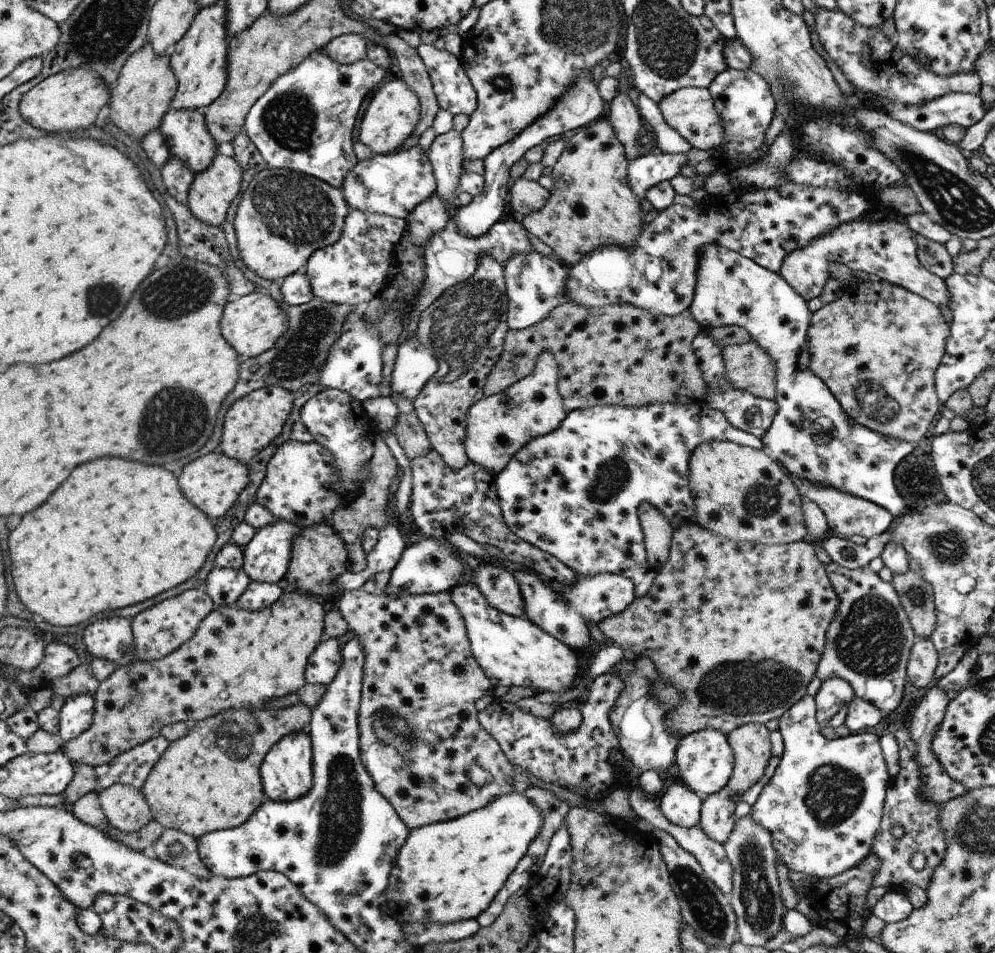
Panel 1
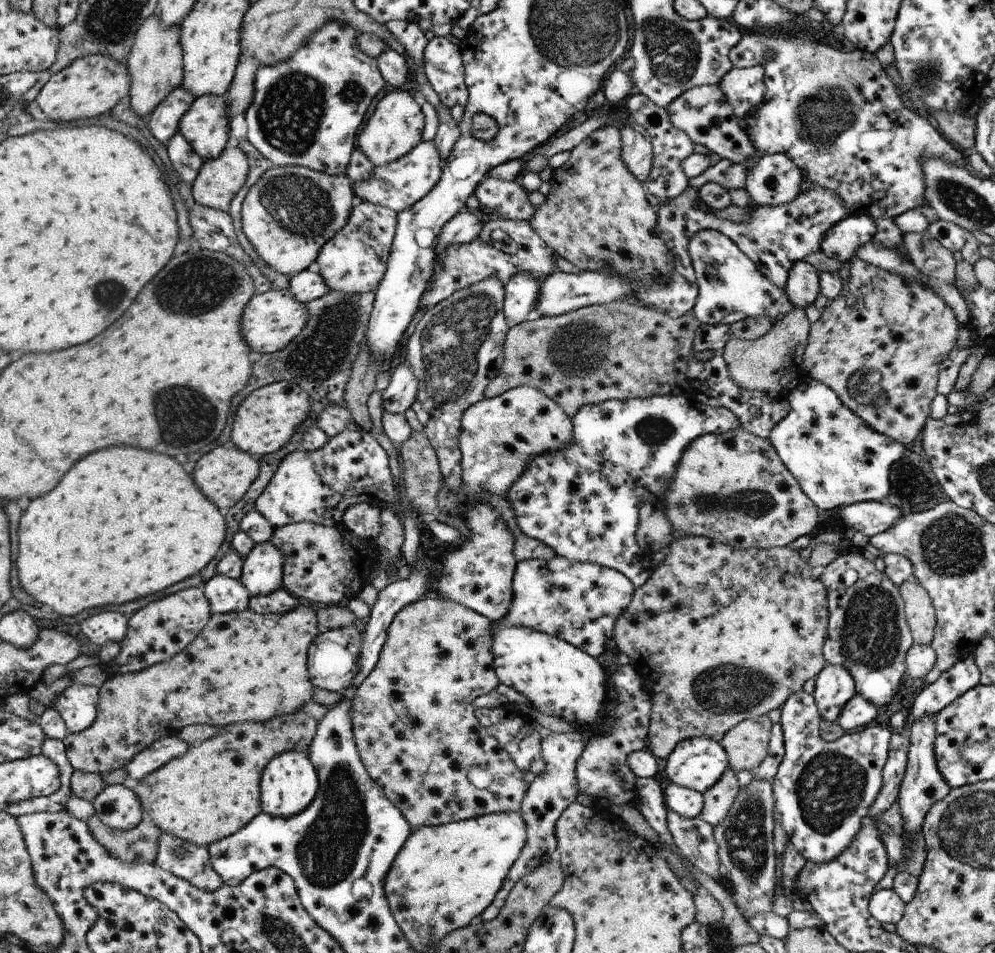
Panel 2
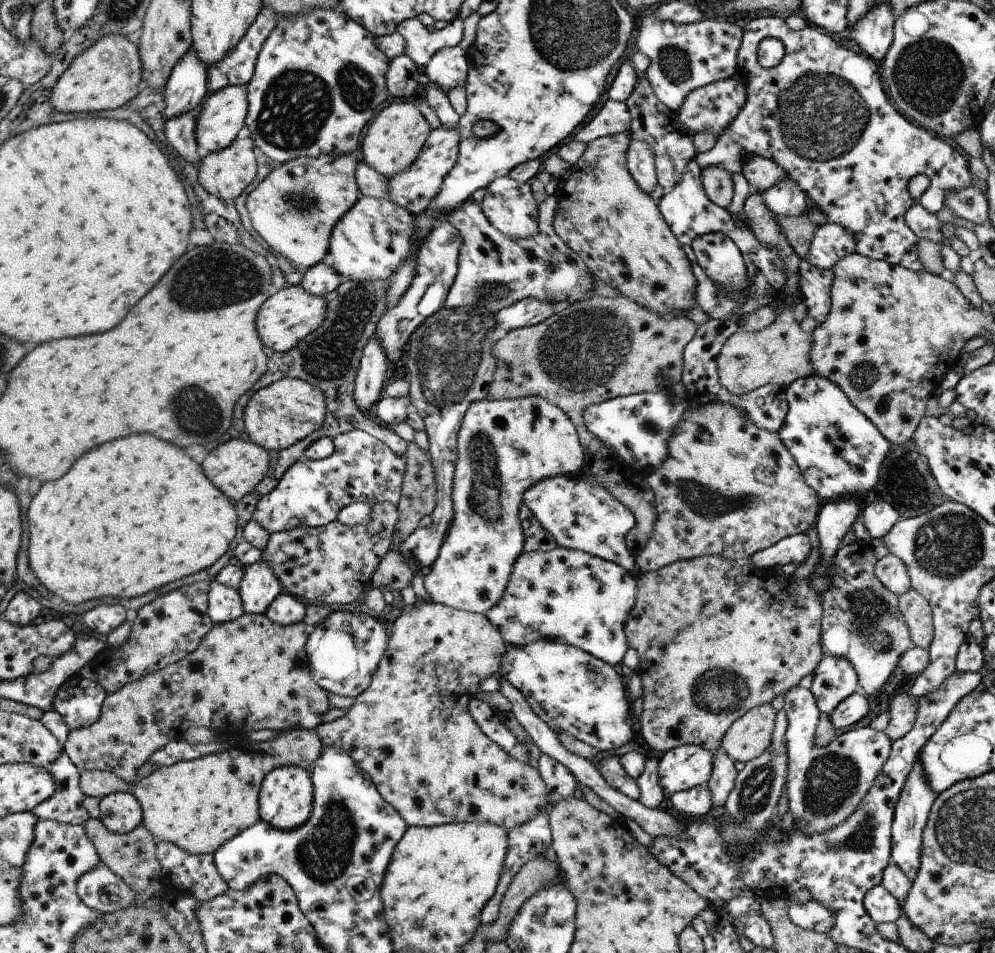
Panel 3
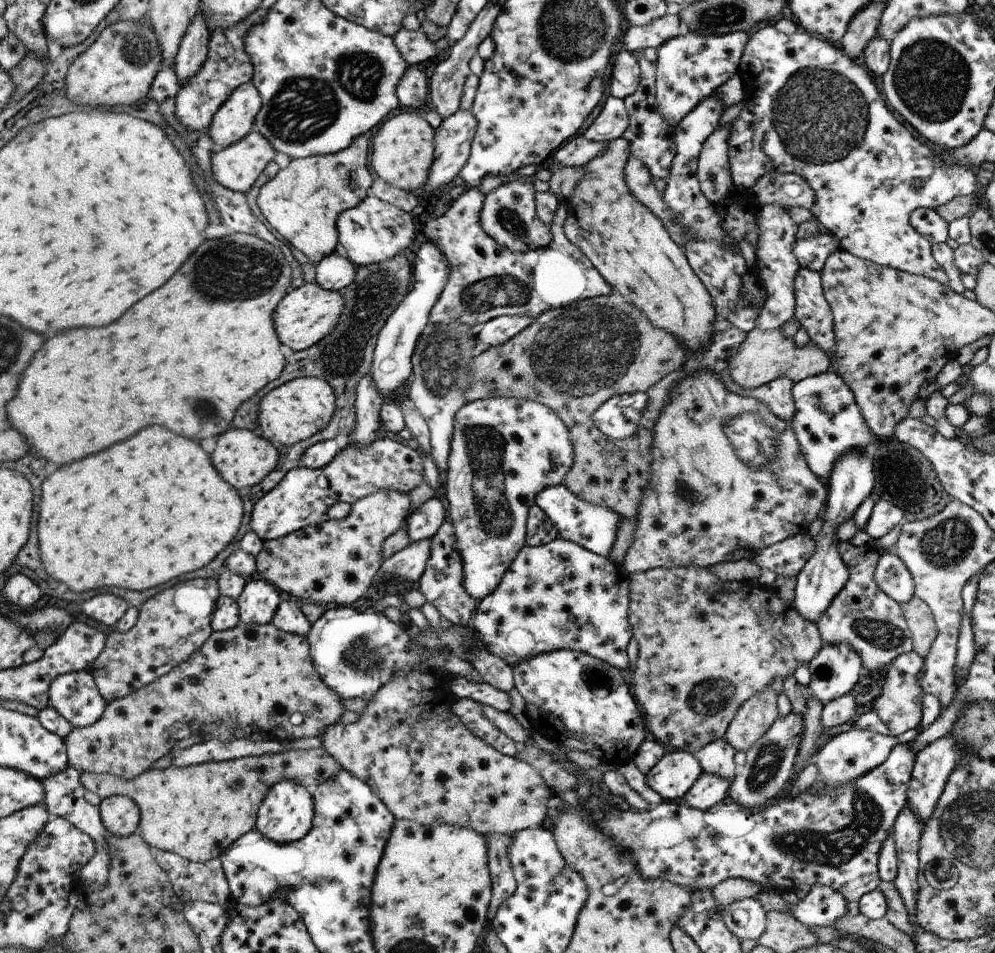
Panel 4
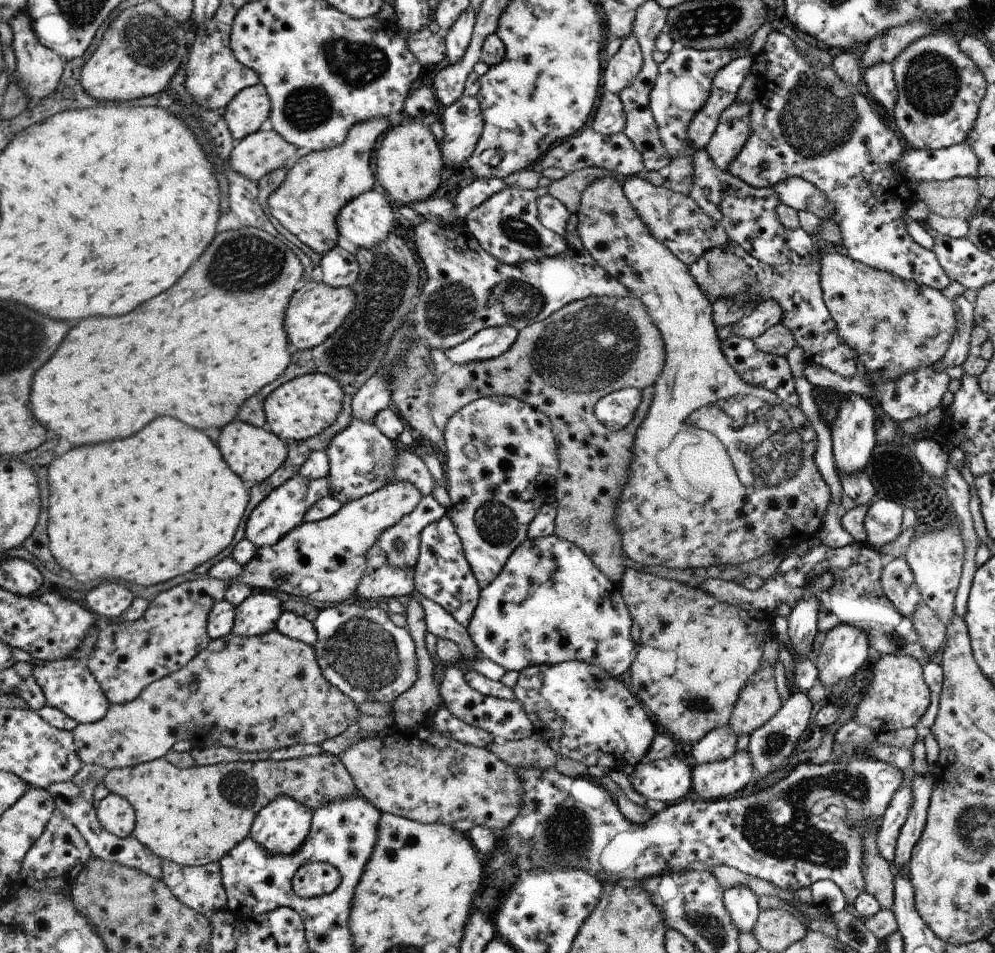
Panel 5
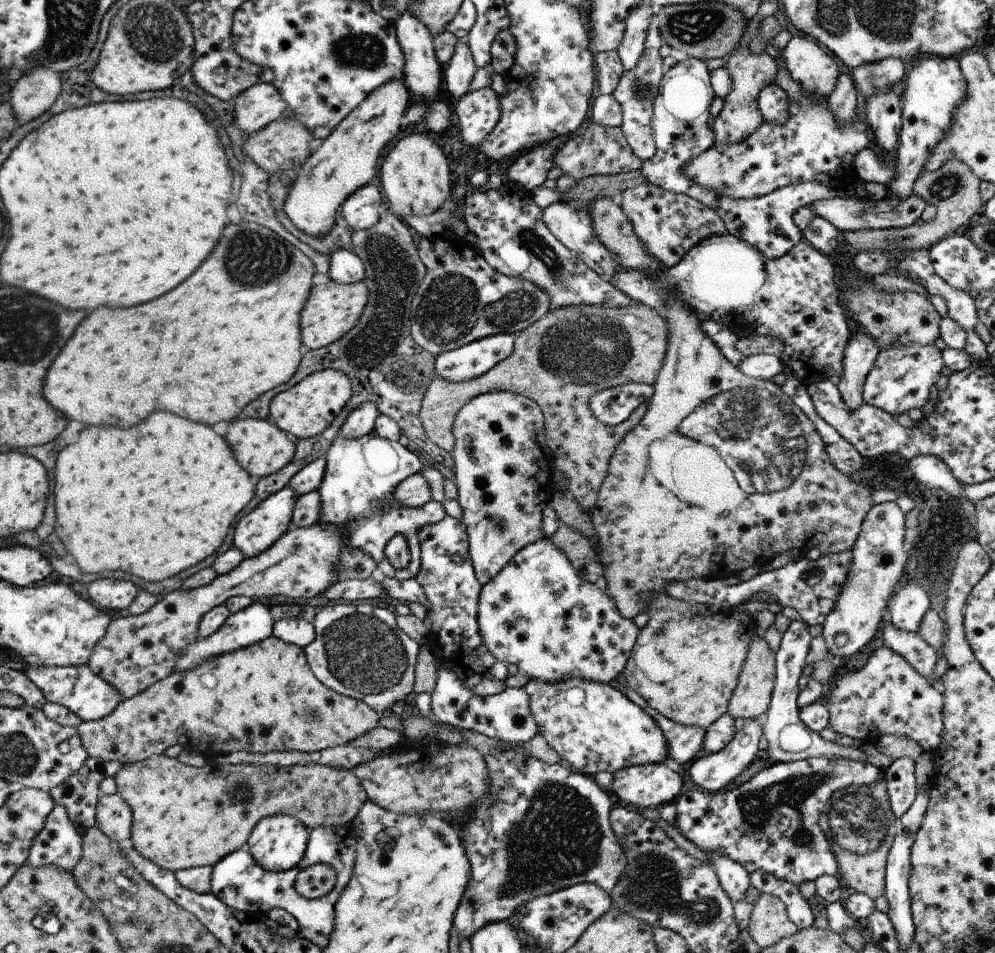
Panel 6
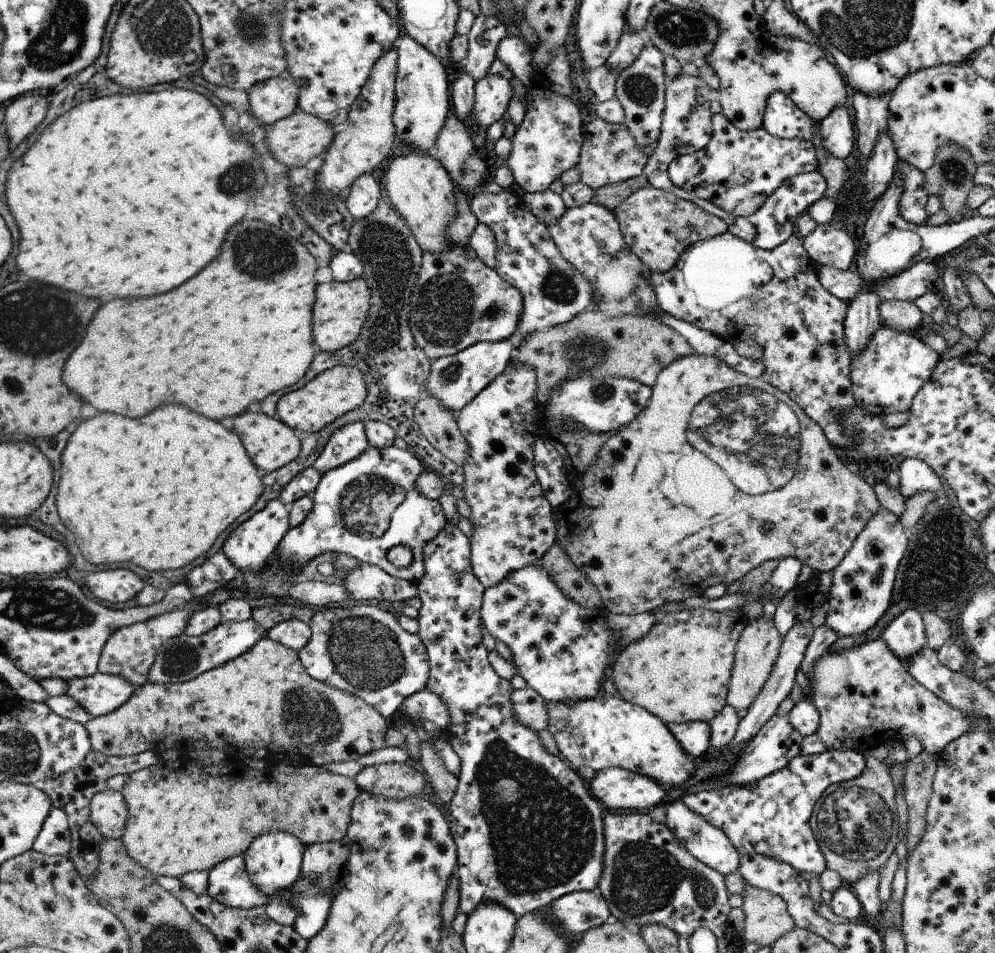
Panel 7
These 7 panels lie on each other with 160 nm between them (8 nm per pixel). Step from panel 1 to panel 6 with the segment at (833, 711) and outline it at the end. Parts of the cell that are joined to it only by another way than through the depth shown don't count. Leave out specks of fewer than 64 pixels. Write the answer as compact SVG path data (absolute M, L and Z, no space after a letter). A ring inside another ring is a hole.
M896 502L873 505L862 522L860 535L851 549L852 564L846 584L842 586L834 610L823 624L822 637L828 652L839 666L878 636L887 619L885 611L888 600L903 576L908 557L908 547L904 541L905 528L904 512Z

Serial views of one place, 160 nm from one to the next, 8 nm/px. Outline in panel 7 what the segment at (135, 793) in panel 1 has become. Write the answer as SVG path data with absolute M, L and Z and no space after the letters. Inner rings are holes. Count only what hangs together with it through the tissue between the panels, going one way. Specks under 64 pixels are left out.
M106 788L98 791L89 802L92 824L104 838L120 839L128 822L128 803L120 791Z

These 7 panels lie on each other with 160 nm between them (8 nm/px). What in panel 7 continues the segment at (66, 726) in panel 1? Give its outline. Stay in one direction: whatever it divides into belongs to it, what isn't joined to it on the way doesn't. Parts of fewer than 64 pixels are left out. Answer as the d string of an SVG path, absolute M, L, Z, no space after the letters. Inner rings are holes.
M94 675L67 681L67 694L74 697L93 717L108 714L120 708L136 690L123 676Z

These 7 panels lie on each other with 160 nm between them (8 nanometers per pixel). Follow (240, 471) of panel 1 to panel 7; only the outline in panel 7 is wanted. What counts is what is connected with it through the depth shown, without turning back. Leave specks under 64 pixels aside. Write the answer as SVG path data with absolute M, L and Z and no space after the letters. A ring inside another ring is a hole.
M245 411L240 418L234 418L234 432L240 437L248 456L253 459L261 474L272 473L288 465L301 453L300 440L294 428L282 422L277 416Z

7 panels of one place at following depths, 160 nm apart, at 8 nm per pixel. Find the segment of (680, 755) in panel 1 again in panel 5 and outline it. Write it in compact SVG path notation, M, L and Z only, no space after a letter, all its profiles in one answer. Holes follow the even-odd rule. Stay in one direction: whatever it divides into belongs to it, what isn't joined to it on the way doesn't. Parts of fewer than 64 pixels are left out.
M676 755L655 761L640 762L628 776L630 784L647 800L662 801L668 806L684 798L693 787L690 768Z

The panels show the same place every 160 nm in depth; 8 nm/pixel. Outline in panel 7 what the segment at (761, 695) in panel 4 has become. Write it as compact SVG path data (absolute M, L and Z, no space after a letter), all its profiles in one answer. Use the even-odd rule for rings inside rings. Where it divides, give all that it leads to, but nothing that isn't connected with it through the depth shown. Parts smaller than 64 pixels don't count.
M765 617L747 620L735 648L735 661L729 680L728 704L737 711L742 708L748 709L762 690L770 672L772 672L776 657L779 655L782 639L783 636L776 629L773 620L768 620Z

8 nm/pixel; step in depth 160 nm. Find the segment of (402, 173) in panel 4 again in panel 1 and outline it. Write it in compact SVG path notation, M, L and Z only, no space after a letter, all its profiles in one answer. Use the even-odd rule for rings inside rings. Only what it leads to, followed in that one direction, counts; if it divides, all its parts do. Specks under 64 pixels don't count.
M392 80L376 91L359 122L358 138L374 155L387 155L402 150L401 146L413 136L418 121L421 120L417 93L401 80Z

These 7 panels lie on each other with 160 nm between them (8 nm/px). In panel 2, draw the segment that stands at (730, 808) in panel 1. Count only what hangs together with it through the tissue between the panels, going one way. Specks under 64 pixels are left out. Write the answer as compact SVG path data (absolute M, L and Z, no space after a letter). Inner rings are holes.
M729 768L717 785L703 793L703 810L700 818L712 827L718 826L728 816L738 794L737 774Z

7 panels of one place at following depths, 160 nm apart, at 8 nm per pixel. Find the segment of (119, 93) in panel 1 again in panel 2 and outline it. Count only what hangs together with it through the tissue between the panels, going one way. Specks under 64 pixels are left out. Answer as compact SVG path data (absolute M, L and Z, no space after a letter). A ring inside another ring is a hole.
M156 12L137 32L136 44L128 55L126 66L133 80L128 100L130 108L138 117L148 117L172 94L184 81L184 48L181 46L181 26L166 28L161 22L161 14Z

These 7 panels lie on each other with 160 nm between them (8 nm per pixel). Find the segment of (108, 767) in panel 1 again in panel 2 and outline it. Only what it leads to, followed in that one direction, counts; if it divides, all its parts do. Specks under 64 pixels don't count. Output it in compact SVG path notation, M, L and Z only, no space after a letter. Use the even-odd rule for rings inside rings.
M178 734L166 736L154 742L149 749L142 750L122 770L126 770L129 782L135 783L148 776L148 774L155 772L160 766L164 766L170 760L186 754L188 748L189 745L184 740L181 740Z

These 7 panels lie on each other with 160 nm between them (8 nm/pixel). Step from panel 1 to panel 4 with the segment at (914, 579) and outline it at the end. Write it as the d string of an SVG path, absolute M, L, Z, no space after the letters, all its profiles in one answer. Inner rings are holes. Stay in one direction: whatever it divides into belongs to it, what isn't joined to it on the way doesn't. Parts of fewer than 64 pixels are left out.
M914 596L902 606L903 616L913 641L913 651L922 659L930 652L932 642L936 640L938 630L934 621L934 616L926 602Z

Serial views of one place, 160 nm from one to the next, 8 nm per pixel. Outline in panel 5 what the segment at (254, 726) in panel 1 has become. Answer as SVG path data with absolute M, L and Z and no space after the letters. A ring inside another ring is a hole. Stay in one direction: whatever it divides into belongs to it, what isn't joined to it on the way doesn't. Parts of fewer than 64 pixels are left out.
M330 753L311 757L275 761L238 761L216 763L215 765L194 765L178 770L168 764L165 757L133 767L112 769L103 778L110 793L129 799L136 811L137 826L133 835L156 856L183 867L195 867L218 863L225 854L240 845L246 837L259 810L281 796L289 796L304 804L312 812L326 803L338 799L351 799L360 794L353 775L339 755Z

